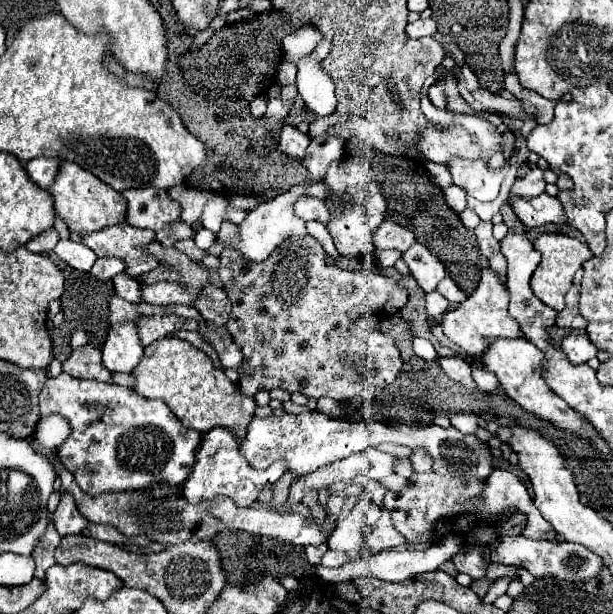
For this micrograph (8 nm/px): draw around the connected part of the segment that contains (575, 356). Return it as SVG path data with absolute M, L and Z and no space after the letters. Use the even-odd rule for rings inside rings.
M569 334L563 340L561 348L567 354L571 364L583 364L583 362L595 358L595 354L597 354L597 348L589 342L589 338L585 334Z

